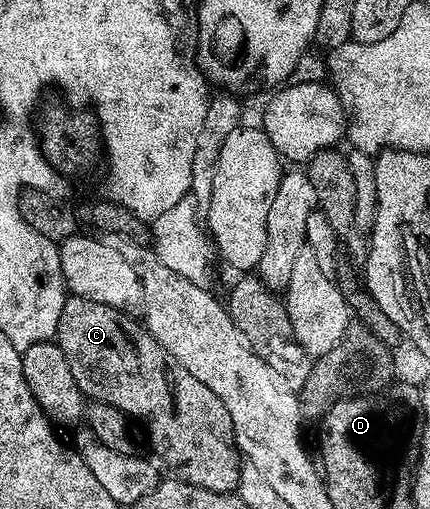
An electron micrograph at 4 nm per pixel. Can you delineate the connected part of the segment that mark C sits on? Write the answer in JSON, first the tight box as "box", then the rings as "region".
{"box":[56,295,244,493],"region":[[[70,295],[64,303],[64,311],[60,311],[56,344],[64,351],[82,394],[90,401],[103,401],[116,407],[135,422],[142,421],[150,436],[151,447],[158,452],[157,460],[163,466],[166,464],[175,478],[217,493],[237,490],[244,461],[234,442],[232,415],[228,415],[228,407],[224,407],[224,403],[220,403],[220,399],[208,391],[196,375],[184,371],[184,367],[180,367],[180,363],[176,363],[176,359],[168,355],[165,347],[139,322],[137,325],[123,310]]]}

